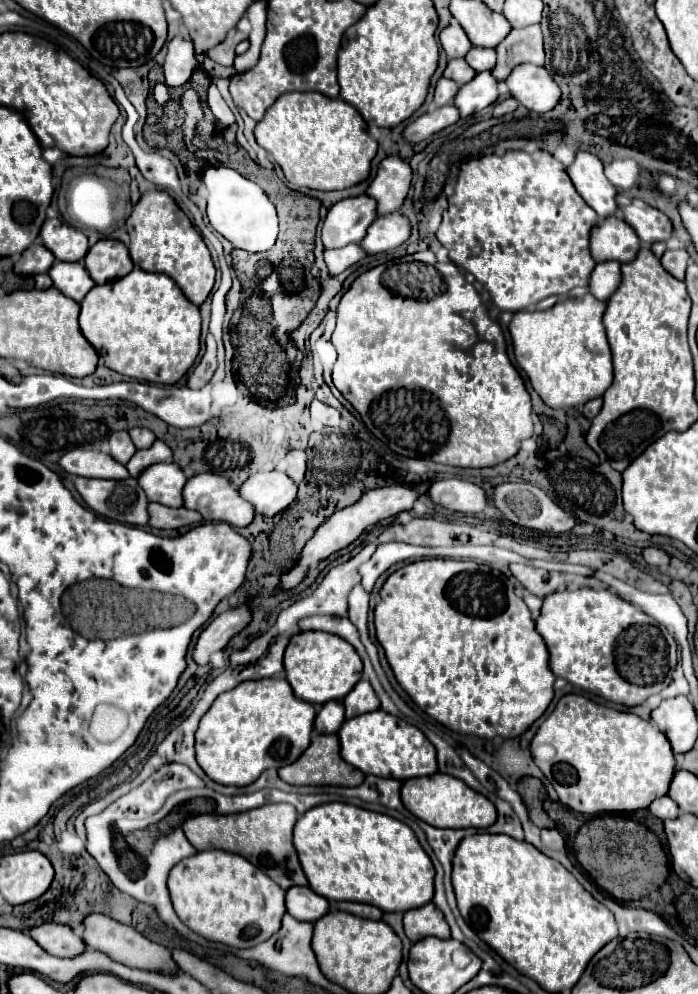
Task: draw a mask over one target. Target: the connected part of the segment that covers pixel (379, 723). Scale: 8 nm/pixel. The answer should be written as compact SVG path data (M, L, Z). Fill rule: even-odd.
M375 710L345 720L339 730L339 742L343 760L359 768L364 774L409 780L417 776L431 776L437 772L435 750L425 734L409 722L387 714L385 710Z

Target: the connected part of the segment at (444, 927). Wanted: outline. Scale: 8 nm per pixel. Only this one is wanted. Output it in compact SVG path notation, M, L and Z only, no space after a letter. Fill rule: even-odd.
M433 902L405 912L403 924L405 924L405 934L411 942L417 942L425 936L437 936L437 938L451 936L445 916L441 914L441 910L437 910L437 906Z

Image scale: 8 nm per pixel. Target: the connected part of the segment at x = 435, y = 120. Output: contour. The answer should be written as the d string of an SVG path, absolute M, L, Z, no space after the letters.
M453 104L437 108L433 112L427 112L427 114L419 116L415 122L411 122L405 128L405 138L409 142L421 142L421 140L429 138L431 134L441 132L449 124L455 124L457 120L459 120L459 114L457 114L457 108Z

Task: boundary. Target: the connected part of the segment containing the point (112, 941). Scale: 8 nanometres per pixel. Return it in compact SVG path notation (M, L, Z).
M87 914L85 920L83 920L83 936L85 940L85 946L87 948L93 948L93 950L99 950L103 954L107 954L109 958L125 964L125 966L131 966L131 968L141 968L141 970L167 970L167 972L175 972L179 970L177 964L173 962L171 958L171 952L165 948L165 946L159 946L155 942L151 942L149 938L145 938L143 934L139 934L135 928L127 926L127 924L121 924L105 914Z

